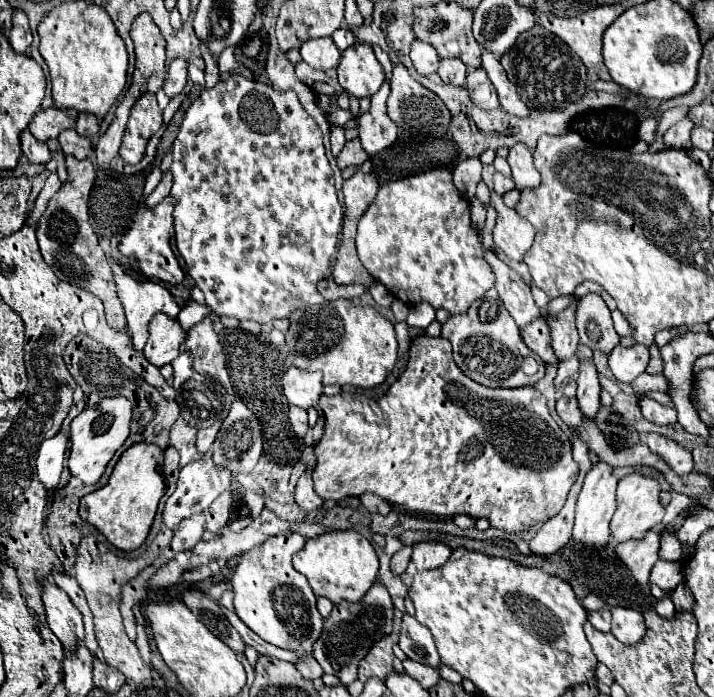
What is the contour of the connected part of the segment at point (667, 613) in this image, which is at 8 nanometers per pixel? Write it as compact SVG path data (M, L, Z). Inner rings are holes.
M669 597L657 601L655 605L656 612L663 618L672 619L675 615L674 604Z

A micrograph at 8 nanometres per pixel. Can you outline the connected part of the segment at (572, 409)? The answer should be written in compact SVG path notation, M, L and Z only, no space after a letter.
M569 397L557 399L557 413L563 419L563 423L567 423L571 427L579 427L583 423L583 413L581 413L575 397L573 399L569 399Z

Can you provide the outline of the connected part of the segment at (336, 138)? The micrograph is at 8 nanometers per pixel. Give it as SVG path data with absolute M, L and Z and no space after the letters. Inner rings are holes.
M333 129L333 133L331 133L331 151L333 151L333 157L337 159L339 157L339 153L341 153L341 149L343 149L343 145L345 145L345 135L343 135L343 131L339 131L339 129Z

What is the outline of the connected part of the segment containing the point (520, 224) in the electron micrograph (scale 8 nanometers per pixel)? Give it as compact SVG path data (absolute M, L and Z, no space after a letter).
M491 193L491 205L497 209L497 225L493 229L495 247L501 249L509 259L523 261L525 253L531 249L535 239L535 229L523 221L515 209L503 205L497 193Z

